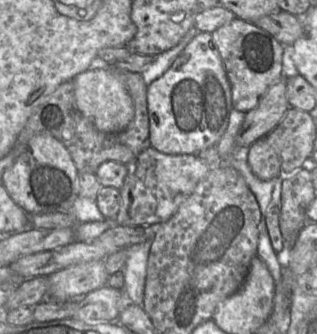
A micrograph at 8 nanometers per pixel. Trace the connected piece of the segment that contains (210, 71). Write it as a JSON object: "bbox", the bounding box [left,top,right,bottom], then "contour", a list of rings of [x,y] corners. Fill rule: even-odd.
{"bbox":[148,32,233,155],"contour":[[[199,32],[171,67],[148,85],[150,146],[170,155],[198,154],[216,146],[233,110],[231,85],[209,32]]]}

